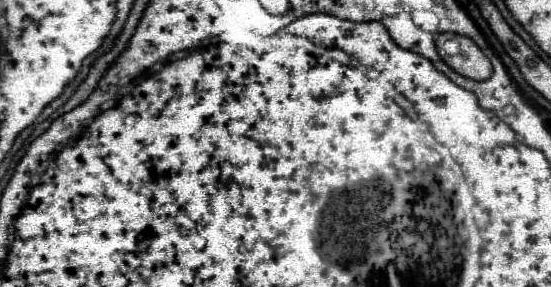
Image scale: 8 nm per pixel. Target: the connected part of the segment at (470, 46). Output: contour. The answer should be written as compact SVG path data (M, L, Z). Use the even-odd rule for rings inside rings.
M444 32L436 36L436 46L438 46L438 54L442 56L442 60L458 74L472 78L472 80L486 80L492 74L492 64L490 60L480 52L480 48L466 36L460 34L452 34L452 32ZM448 40L454 40L458 44L458 54L448 54L444 44Z

